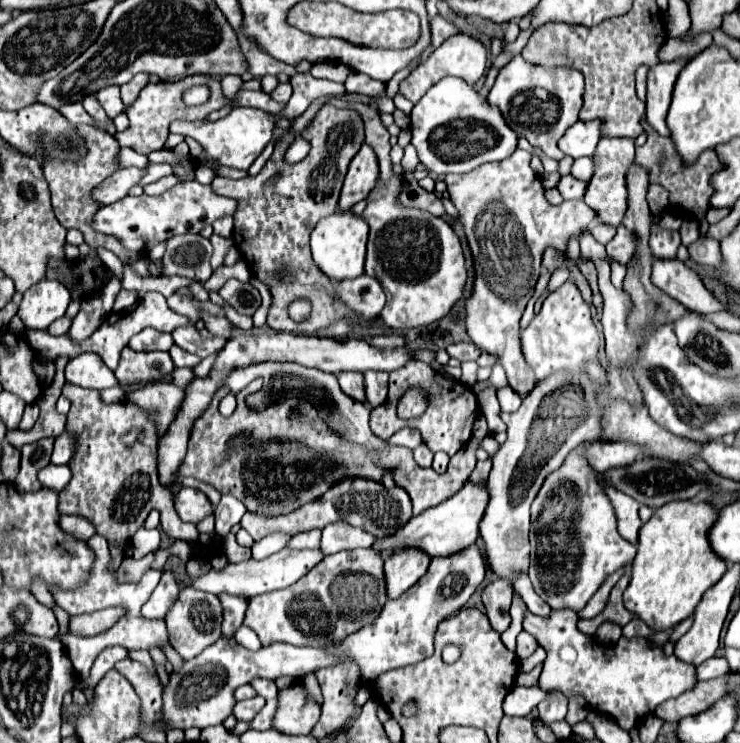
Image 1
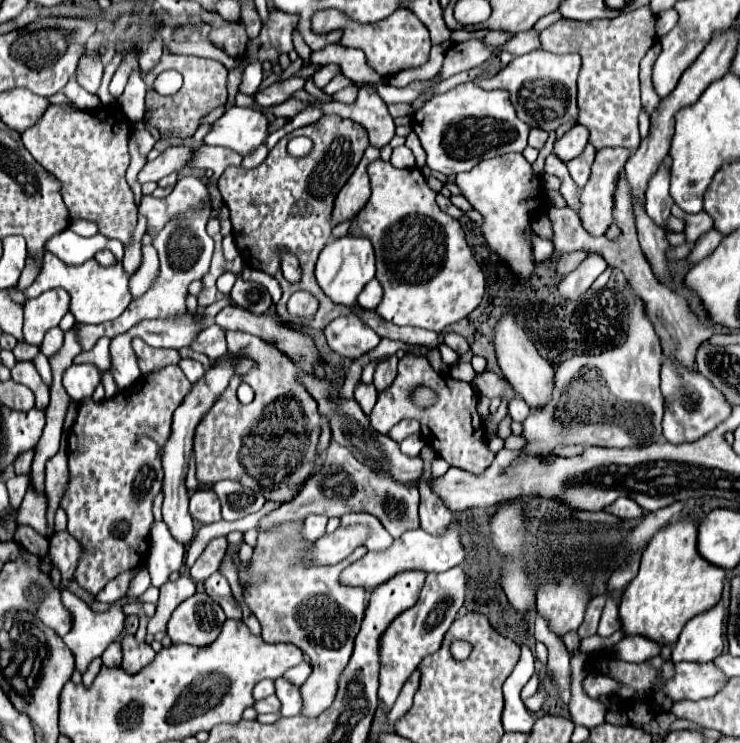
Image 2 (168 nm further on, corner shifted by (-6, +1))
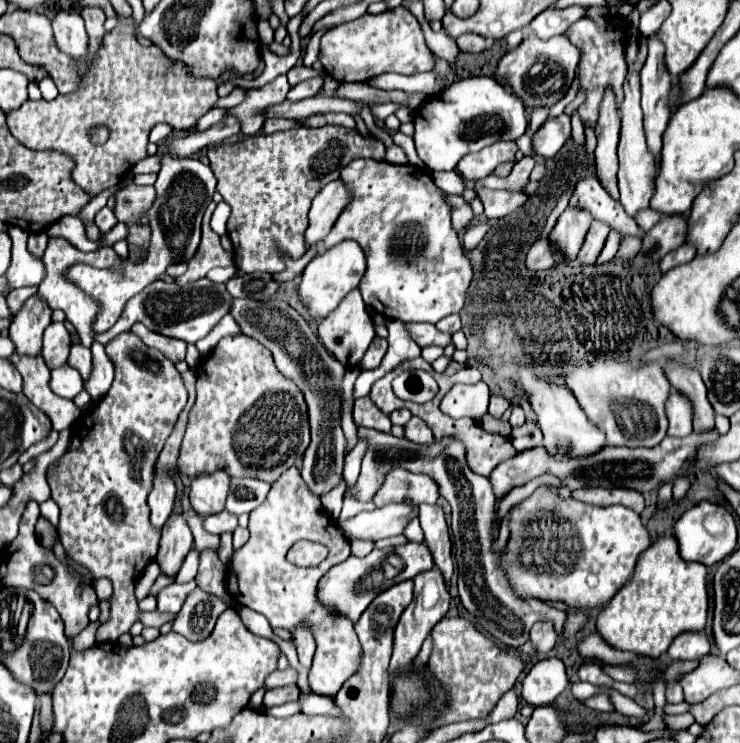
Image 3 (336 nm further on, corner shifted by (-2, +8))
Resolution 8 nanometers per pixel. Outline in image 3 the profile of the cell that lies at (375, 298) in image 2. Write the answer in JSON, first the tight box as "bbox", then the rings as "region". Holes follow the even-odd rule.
{"bbox":[318,290,376,368],"region":[[[358,290],[348,294],[348,298],[344,298],[344,302],[328,318],[324,318],[324,322],[318,324],[318,336],[320,336],[322,344],[326,346],[326,350],[330,354],[334,354],[334,358],[338,362],[342,362],[346,368],[354,368],[354,366],[360,364],[360,360],[362,360],[364,352],[368,350],[376,332],[373,320],[366,312],[362,296],[360,296]]]}

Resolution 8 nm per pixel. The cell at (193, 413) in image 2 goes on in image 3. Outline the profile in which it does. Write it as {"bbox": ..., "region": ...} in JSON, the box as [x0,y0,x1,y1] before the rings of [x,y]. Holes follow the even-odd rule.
{"bbox":[156,514,194,576],"region":[[[172,514],[162,528],[160,548],[156,554],[156,562],[166,576],[176,576],[186,554],[190,552],[194,540],[188,524],[184,522],[182,514]]]}

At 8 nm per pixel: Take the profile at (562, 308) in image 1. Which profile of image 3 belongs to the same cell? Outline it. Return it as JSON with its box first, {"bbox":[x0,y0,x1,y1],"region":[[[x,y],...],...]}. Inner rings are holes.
{"bbox":[578,220,610,266],"region":[[[592,220],[590,224],[590,230],[586,232],[586,238],[584,238],[584,244],[582,244],[582,250],[578,254],[578,258],[584,262],[584,266],[592,266],[600,254],[600,250],[604,248],[604,242],[606,242],[606,236],[610,232],[610,226],[602,220]]]}

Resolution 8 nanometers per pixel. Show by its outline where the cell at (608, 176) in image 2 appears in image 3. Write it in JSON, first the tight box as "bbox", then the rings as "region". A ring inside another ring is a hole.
{"bbox":[548,208,592,264],"region":[[[568,208],[562,212],[554,230],[548,236],[548,242],[554,250],[554,258],[558,264],[568,264],[578,256],[578,250],[584,242],[584,234],[588,232],[590,222],[592,216],[584,210]]]}

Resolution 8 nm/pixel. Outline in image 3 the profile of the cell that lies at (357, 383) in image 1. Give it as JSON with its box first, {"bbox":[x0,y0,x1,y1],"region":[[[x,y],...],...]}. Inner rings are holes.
{"bbox":[354,396,392,432],"region":[[[368,396],[354,400],[354,422],[356,426],[380,430],[380,432],[390,432],[392,428],[390,418],[384,416]]]}

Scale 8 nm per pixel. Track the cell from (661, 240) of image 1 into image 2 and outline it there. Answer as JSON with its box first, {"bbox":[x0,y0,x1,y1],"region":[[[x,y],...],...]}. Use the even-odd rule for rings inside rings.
{"bbox":[646,163,672,233],"region":[[[662,163],[656,177],[648,183],[648,197],[646,197],[646,213],[648,217],[666,233],[672,233],[666,227],[666,221],[670,217],[670,207],[672,207],[672,197],[668,193],[670,187],[670,175],[668,175],[668,165]]]}

